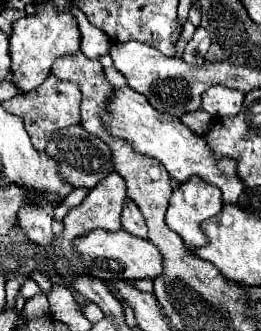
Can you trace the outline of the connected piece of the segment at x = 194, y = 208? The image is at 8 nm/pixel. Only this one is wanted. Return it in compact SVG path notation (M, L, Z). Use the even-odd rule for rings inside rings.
M190 177L186 183L182 183L170 197L170 205L168 205L168 211L166 211L166 225L176 231L186 249L190 253L194 253L196 249L204 247L206 245L206 233L202 233L202 227L200 223L204 223L206 219L214 217L216 213L220 213L222 209L222 197L220 197L220 189L206 183L206 181L200 181L200 177Z

